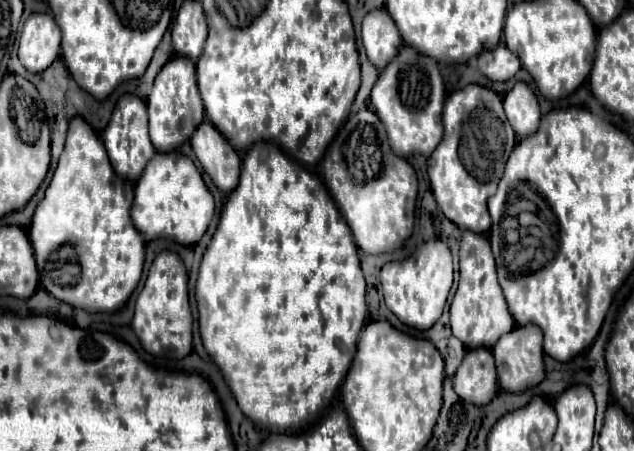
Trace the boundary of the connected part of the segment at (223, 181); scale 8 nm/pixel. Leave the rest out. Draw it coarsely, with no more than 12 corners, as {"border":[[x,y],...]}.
{"border":[[205,119],[191,147],[221,193],[239,185],[241,159]]}

